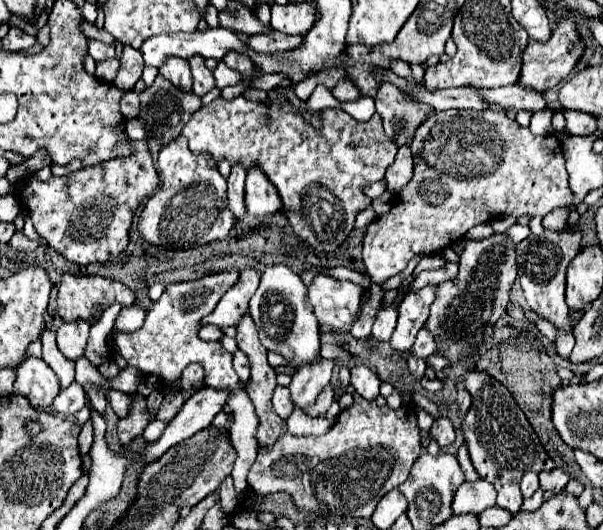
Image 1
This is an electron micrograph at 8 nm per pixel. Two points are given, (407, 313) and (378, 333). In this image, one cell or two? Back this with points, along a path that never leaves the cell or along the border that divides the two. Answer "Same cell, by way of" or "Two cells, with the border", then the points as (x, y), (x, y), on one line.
Two cells, with the border (389, 342), (392, 338), (392, 335), (394, 334), (394, 329), (397, 325), (397, 308)

